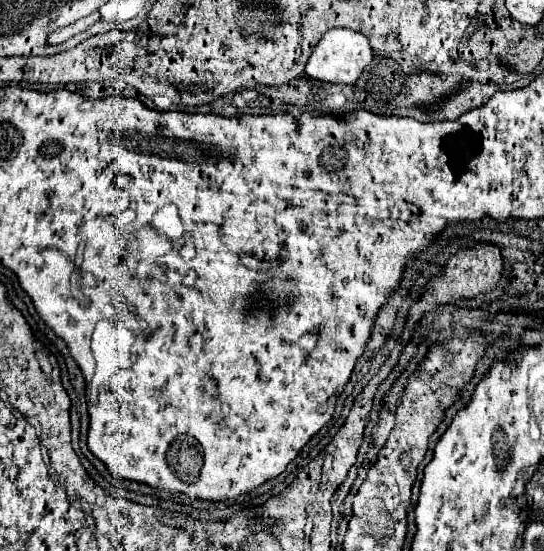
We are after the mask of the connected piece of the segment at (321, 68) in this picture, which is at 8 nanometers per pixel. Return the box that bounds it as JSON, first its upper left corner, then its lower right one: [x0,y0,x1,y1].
[306,28,372,84]

